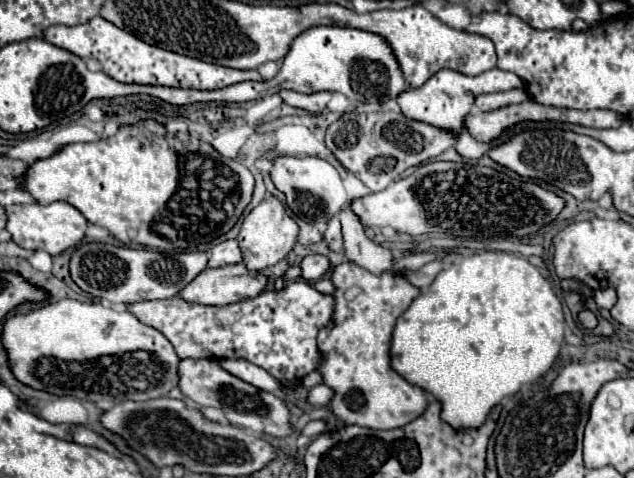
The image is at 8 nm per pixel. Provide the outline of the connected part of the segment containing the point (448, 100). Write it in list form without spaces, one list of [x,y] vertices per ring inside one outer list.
[[[497,67],[495,69],[489,69],[489,71],[481,73],[481,75],[475,75],[475,77],[463,75],[459,71],[453,71],[453,69],[441,69],[435,75],[431,75],[421,87],[409,87],[401,95],[397,95],[397,103],[399,103],[399,107],[401,107],[401,111],[403,111],[403,115],[407,119],[425,121],[425,123],[431,123],[435,127],[453,131],[457,135],[457,141],[455,141],[457,153],[465,155],[467,159],[477,159],[477,157],[485,155],[485,149],[489,145],[473,139],[465,131],[465,125],[463,125],[465,115],[473,107],[475,95],[495,93],[495,91],[509,91],[509,89],[515,89],[515,87],[525,87],[523,79],[517,77],[517,75],[513,75],[511,71],[503,71],[503,69],[497,69]]]

